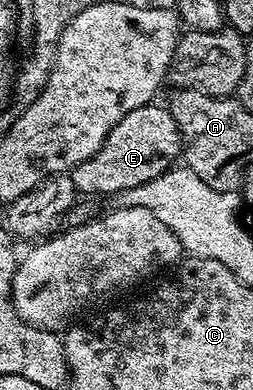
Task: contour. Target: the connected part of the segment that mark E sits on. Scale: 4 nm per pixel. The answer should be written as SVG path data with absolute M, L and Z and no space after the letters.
M157 103L145 104L143 108L137 108L126 112L112 126L108 138L90 158L80 162L69 173L70 181L74 184L75 193L86 196L110 196L113 197L119 192L140 186L160 174L170 171L172 165L179 159L182 150L182 136L178 133L174 119L167 107L157 108Z

